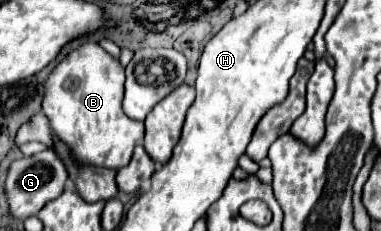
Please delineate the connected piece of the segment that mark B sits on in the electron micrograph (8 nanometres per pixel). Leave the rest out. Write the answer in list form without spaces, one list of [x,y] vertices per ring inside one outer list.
[[[86,40],[78,48],[68,52],[64,60],[58,62],[56,68],[48,74],[44,84],[42,112],[48,116],[54,134],[70,146],[72,154],[80,162],[118,170],[130,162],[134,146],[140,144],[144,138],[144,122],[130,120],[122,110],[122,100],[124,100],[124,66],[120,64],[118,58],[110,56],[100,44]]]

